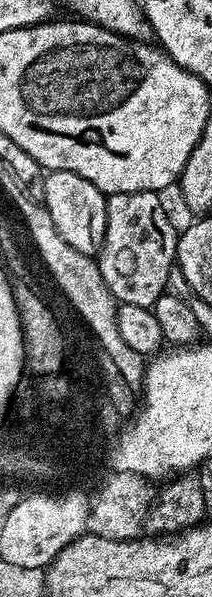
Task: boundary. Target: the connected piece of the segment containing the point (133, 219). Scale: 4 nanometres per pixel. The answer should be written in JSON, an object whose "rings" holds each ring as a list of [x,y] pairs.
{"rings":[[[128,191],[107,196],[104,243],[96,260],[115,301],[145,309],[154,306],[156,299],[167,292],[169,272],[178,255],[178,234],[164,215],[157,192]]]}

